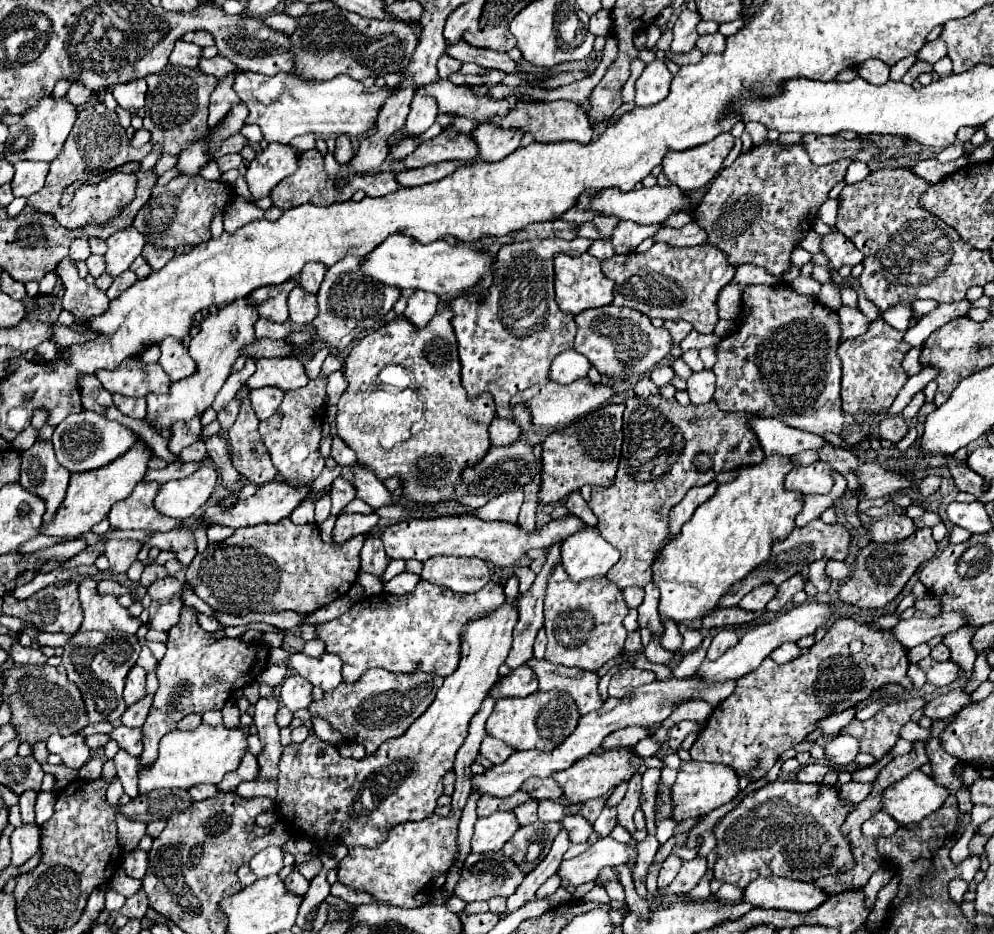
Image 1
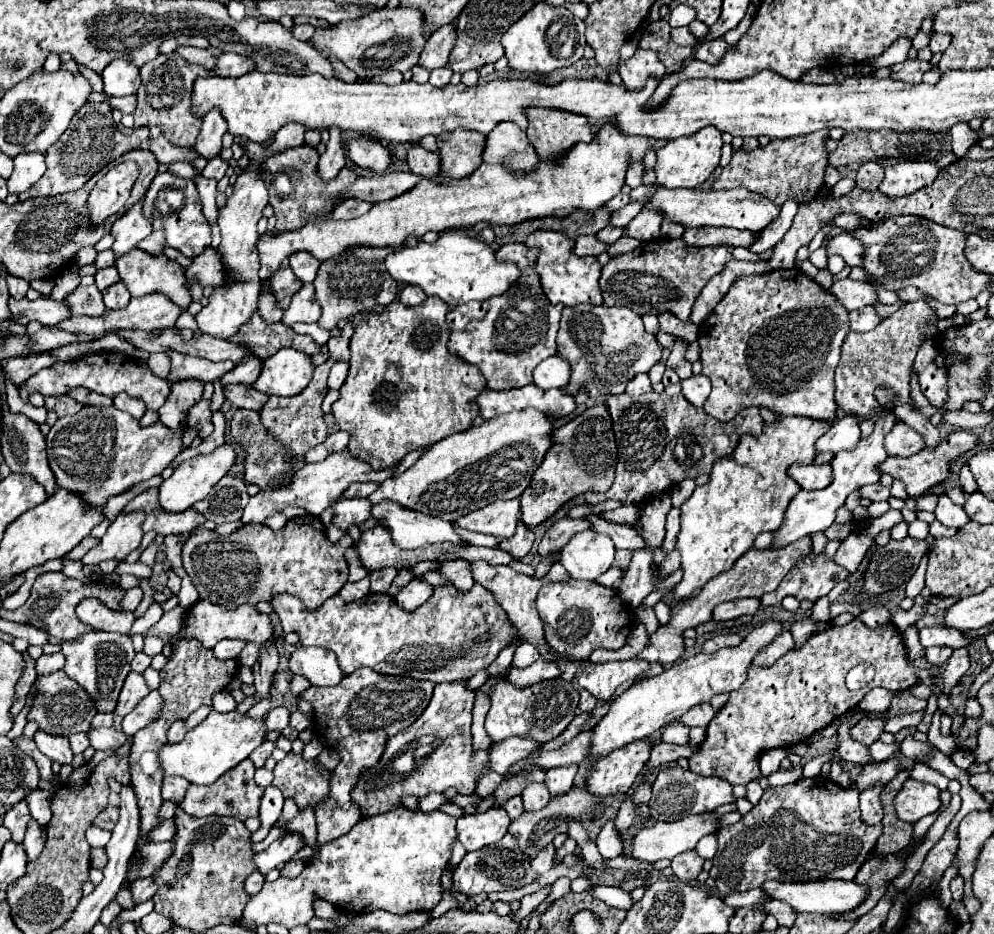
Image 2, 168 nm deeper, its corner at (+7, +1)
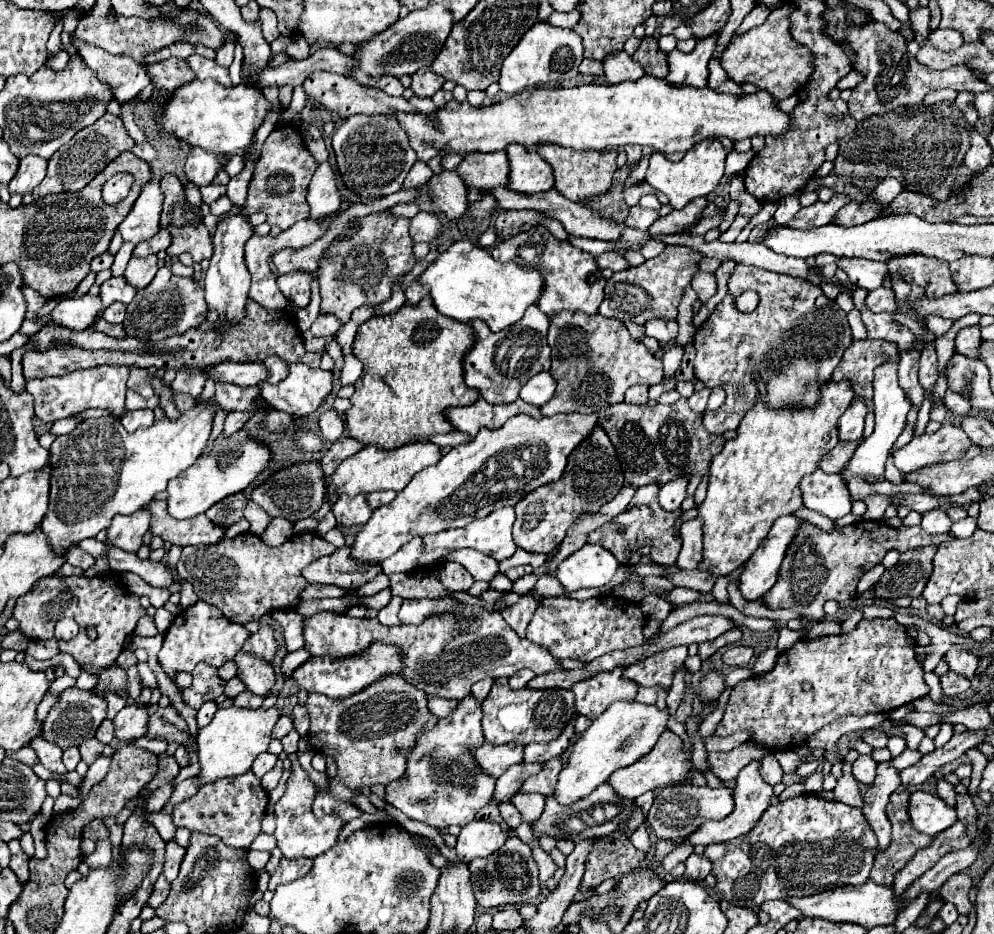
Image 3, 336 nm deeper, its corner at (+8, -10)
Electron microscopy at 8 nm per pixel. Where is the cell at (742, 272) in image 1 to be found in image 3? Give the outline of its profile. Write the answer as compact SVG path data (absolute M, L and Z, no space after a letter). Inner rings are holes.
M796 194L796 196L788 196L788 198L780 200L774 218L776 218L776 222L786 224L786 222L792 218L792 214L796 214L800 208L802 208L802 206L800 206L800 202L798 202L798 194Z

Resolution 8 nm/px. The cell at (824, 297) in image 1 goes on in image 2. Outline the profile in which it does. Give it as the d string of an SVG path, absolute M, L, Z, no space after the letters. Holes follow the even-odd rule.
M847 233L835 235L825 249L827 255L841 255L849 267L863 267L863 243L855 237L849 237Z

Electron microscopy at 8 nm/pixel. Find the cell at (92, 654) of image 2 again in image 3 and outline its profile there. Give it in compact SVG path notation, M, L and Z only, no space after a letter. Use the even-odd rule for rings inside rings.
M110 664L108 668L102 668L100 672L94 672L94 676L98 678L98 684L94 686L94 690L100 696L104 696L104 692L126 690L128 676L126 676L126 670L118 664Z

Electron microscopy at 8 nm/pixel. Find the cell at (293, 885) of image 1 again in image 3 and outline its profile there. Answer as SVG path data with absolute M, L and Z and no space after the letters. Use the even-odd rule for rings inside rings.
M282 858L280 864L276 866L276 870L270 874L270 884L268 884L268 888L274 890L274 888L280 886L280 884L298 880L298 878L302 878L306 872L310 872L310 868L312 868L312 860L310 860L310 858L296 858L296 860L286 860L286 858Z

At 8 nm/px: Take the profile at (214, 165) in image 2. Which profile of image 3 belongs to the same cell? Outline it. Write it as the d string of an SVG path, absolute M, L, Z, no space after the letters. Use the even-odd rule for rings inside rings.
M208 184L204 188L198 188L200 194L202 194L202 202L206 204L212 204L214 200L218 200L220 196L226 194L226 186L220 186L220 184Z

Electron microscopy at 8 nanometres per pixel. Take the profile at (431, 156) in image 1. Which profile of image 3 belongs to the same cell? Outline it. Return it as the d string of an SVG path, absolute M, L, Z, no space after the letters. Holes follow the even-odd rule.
M470 152L464 154L462 162L456 166L458 176L468 188L492 190L504 186L508 180L508 158L506 152Z

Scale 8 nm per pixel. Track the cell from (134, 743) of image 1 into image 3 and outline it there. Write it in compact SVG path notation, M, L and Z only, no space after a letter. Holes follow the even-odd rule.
M90 738L90 740L84 740L84 742L78 746L78 750L80 750L80 754L82 754L82 760L90 766L90 764L102 754L104 744L102 744L100 740L96 740L96 738Z

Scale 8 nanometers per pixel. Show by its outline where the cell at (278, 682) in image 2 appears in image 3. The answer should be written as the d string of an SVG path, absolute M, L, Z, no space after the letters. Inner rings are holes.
M240 650L240 654L234 658L238 664L238 676L246 684L248 690L252 690L258 696L268 696L276 684L276 672L272 664L264 660L256 660L254 656Z

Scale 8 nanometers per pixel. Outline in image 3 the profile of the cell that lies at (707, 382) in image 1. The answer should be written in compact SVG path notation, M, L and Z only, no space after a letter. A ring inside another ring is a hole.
M702 388L702 390L696 390L690 398L688 398L688 404L694 412L704 412L706 410L706 404L708 404L708 396L710 396L710 390L708 388Z

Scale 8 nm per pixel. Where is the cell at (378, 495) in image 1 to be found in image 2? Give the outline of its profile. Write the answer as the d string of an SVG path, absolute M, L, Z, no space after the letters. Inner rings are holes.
M373 505L373 517L381 517L381 513L385 513L391 539L399 549L419 549L429 543L467 543L459 533L455 533L449 521L425 517L411 509L397 509L397 505Z

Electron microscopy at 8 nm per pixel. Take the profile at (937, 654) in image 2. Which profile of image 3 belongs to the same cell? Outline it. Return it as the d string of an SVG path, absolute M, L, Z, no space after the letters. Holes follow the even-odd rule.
M948 670L946 674L940 676L940 686L944 690L944 696L958 696L970 688L970 680Z

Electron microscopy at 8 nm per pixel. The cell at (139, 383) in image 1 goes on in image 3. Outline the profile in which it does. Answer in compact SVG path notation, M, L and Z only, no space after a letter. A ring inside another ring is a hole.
M96 366L96 368L76 370L56 378L30 380L26 384L26 390L34 396L36 416L46 424L52 424L54 420L60 420L60 418L68 418L86 408L104 408L118 418L120 414L124 414L126 380L128 380L126 366Z

